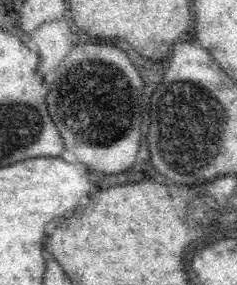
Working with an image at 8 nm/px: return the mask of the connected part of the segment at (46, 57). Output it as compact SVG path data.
M63 17L44 22L34 30L31 38L36 43L40 58L37 64L39 74L45 76L47 72L55 70L55 66L63 64L70 53L74 36Z

